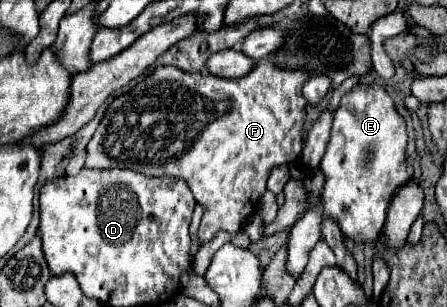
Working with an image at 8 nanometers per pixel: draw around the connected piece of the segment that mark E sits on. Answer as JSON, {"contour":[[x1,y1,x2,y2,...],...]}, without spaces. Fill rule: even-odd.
{"contour":[[361,83,341,99,335,111,331,139,321,161,321,171,327,179,321,205,305,211,289,231,287,269,293,277,303,273,311,247,321,239,319,223,323,217,335,219,345,237,353,237,363,243,377,241,393,195,413,177,413,169,405,159,405,147,405,119,397,113,385,87]]}

